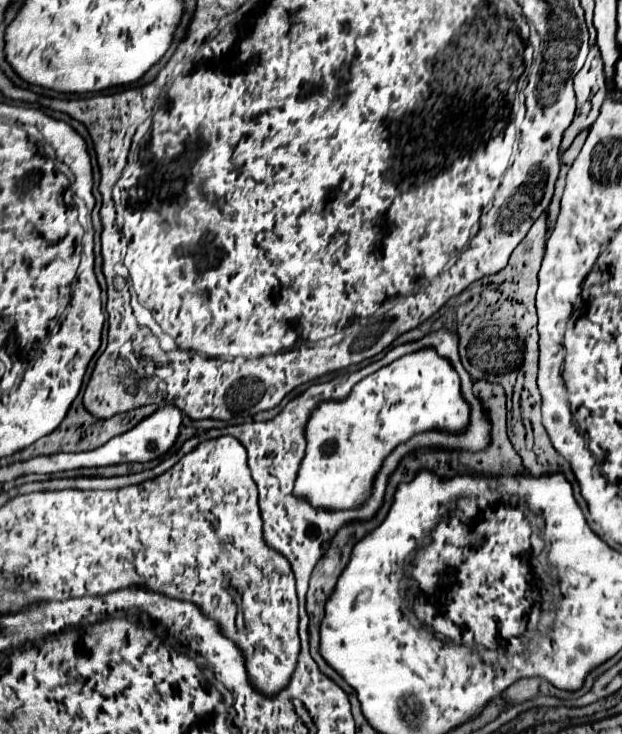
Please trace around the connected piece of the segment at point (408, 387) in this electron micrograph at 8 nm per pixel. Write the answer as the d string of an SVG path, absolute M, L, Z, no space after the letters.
M429 347L417 353L409 353L393 361L391 365L379 369L377 373L365 377L363 381L359 381L345 401L325 401L313 411L305 429L307 453L305 459L301 461L301 469L295 479L293 493L297 497L309 499L309 503L315 507L353 509L369 497L375 473L379 471L383 459L401 441L407 441L409 437L421 431L433 431L433 429L449 431L449 433L463 431L467 419L469 419L469 405L461 395L459 377L449 365L449 361L439 357L435 349Z

